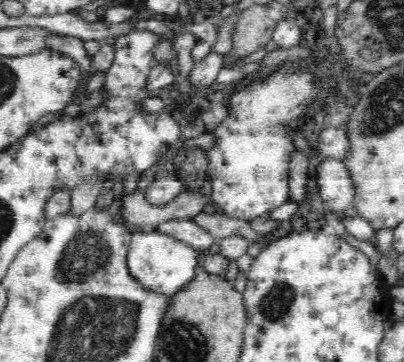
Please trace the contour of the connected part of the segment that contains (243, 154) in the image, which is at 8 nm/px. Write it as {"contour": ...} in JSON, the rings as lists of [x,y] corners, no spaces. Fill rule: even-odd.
{"contour":[[[272,71],[262,77],[260,83],[254,83],[248,86],[247,90],[235,92],[231,96],[231,104],[228,106],[229,116],[215,130],[216,145],[213,151],[208,153],[210,161],[207,168],[213,183],[212,200],[222,210],[222,214],[250,222],[268,215],[290,200],[288,161],[295,148],[285,133],[291,131],[296,118],[302,116],[304,106],[318,91],[319,88],[312,82],[310,75]]]}

